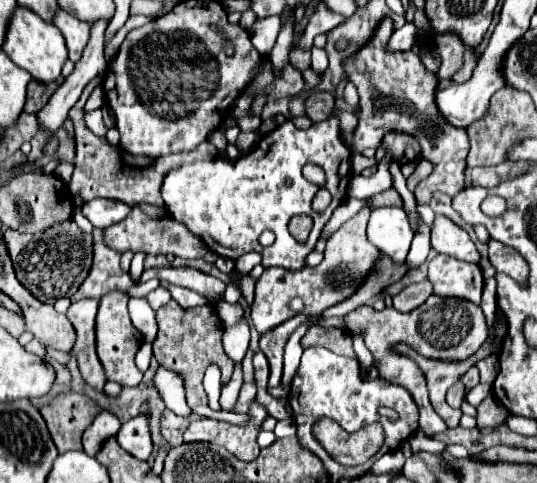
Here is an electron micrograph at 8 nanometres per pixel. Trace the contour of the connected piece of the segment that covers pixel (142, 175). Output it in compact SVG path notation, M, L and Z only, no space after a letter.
M93 79L85 87L81 99L75 103L75 107L69 113L69 117L73 119L73 125L75 125L75 163L73 163L73 175L69 181L71 195L79 195L85 203L95 197L107 197L107 199L123 201L127 205L135 205L135 203L161 205L161 185L169 171L173 171L185 163L193 163L193 161L211 161L219 153L213 143L205 141L189 153L175 153L175 155L165 155L165 157L157 157L157 159L145 157L145 155L139 157L139 155L127 153L119 145L109 143L107 137L95 135L91 129L87 129L87 125L83 121L83 105L97 83L99 81Z

